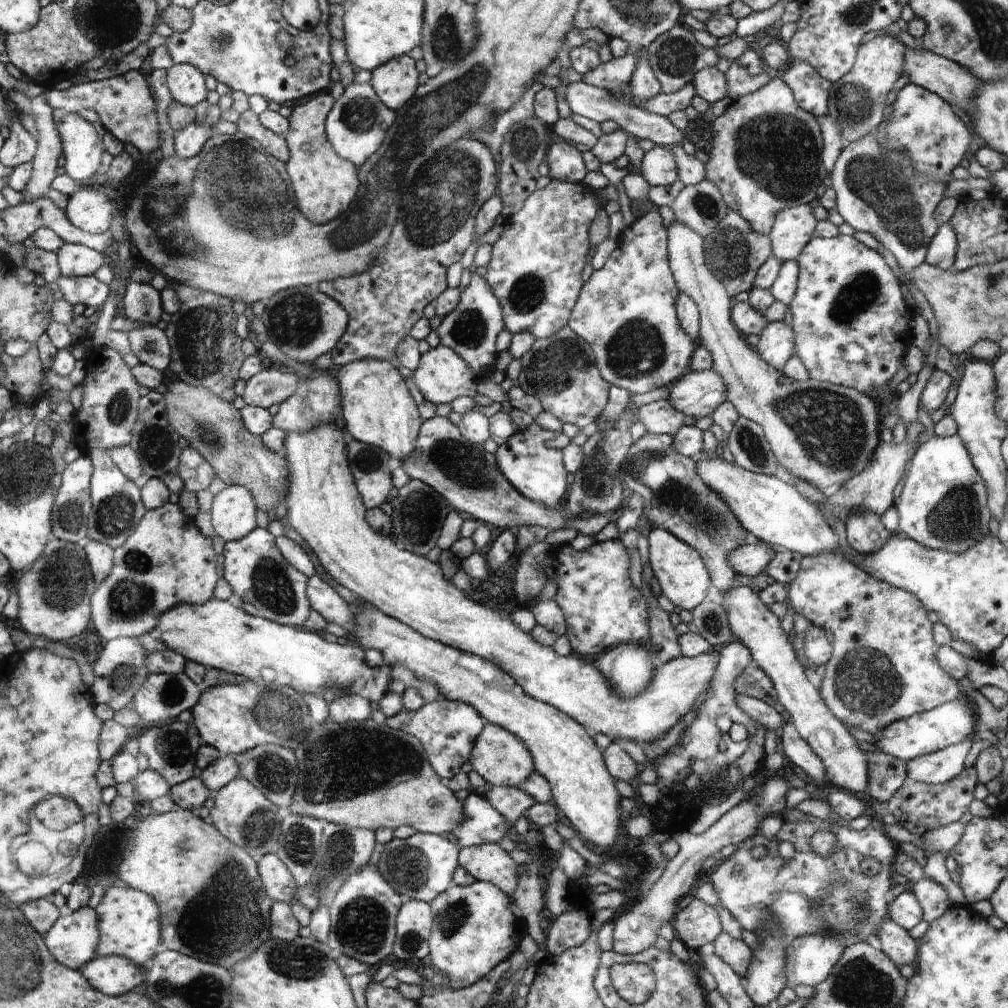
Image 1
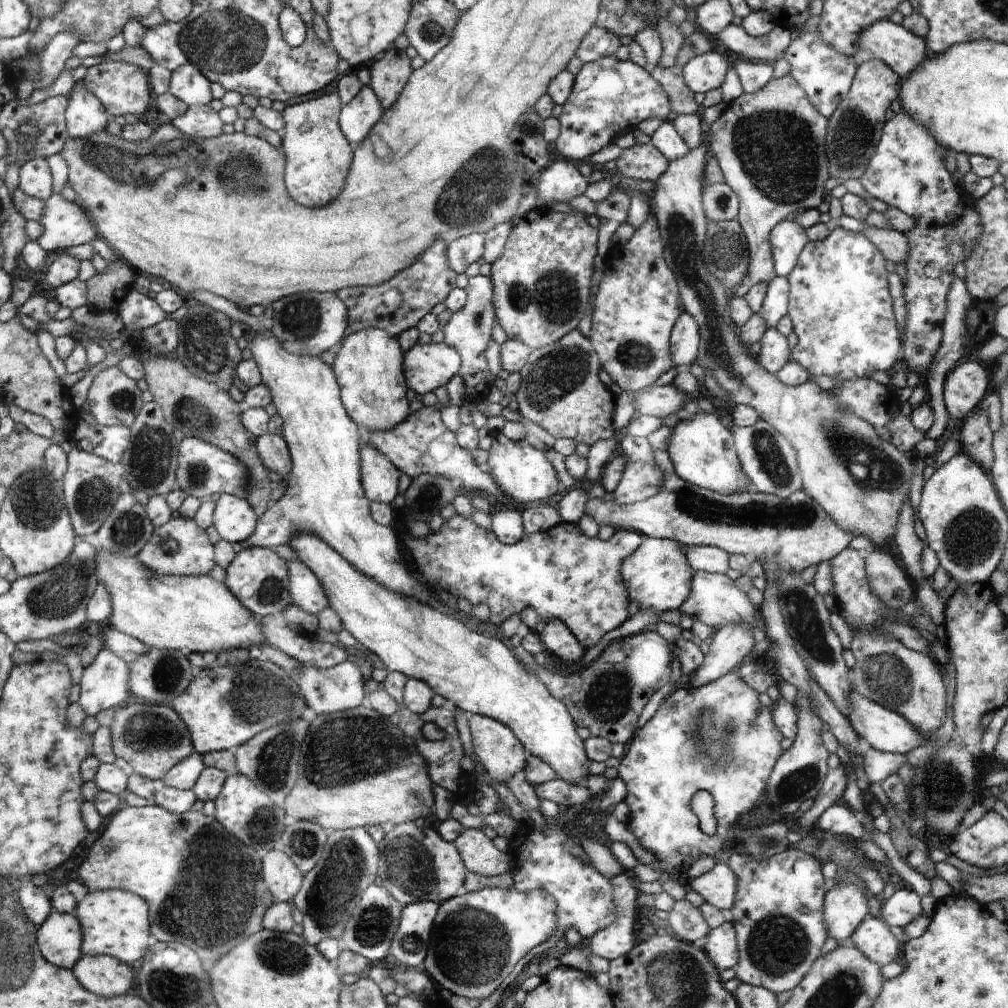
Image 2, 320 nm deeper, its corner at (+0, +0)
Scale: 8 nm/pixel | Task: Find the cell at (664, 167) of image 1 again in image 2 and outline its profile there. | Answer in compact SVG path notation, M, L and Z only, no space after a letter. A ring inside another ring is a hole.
M635 143L624 149L616 165L626 177L646 182L656 182L668 170L670 162L655 145Z

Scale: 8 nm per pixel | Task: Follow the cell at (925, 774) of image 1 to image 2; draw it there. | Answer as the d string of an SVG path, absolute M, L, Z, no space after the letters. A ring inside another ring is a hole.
M867 747L862 753L862 764L869 783L882 783L886 778L898 774L898 768L906 762L906 756Z

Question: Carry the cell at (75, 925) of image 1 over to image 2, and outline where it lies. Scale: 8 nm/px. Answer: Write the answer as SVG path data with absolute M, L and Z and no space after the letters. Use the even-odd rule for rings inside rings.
M55 911L39 930L43 956L59 968L74 971L84 958L84 928L74 913Z

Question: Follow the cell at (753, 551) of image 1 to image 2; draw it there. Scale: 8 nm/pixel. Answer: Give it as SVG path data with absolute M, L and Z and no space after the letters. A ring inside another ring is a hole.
M688 546L686 557L695 571L726 575L730 568L730 554L717 547Z

